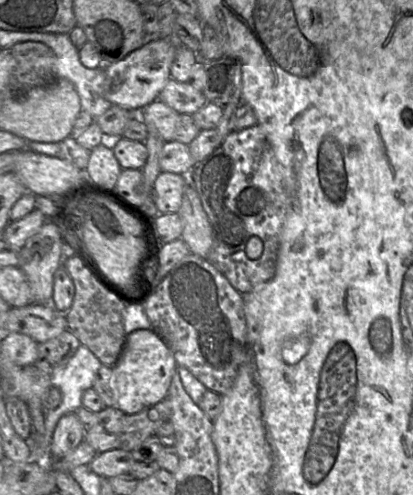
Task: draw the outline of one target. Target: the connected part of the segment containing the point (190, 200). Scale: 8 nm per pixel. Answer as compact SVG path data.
M191 183L184 189L182 204L177 214L183 223L181 239L191 253L207 259L212 247L212 227Z

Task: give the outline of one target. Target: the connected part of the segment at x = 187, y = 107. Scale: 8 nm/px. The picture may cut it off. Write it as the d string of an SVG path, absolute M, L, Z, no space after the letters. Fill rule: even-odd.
M170 78L157 100L162 101L179 114L192 115L207 103L203 92L186 82Z

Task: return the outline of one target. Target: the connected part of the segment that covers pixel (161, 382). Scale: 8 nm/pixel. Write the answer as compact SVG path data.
M152 329L127 334L122 354L112 367L117 408L124 414L136 414L161 402L168 394L177 367L172 351Z

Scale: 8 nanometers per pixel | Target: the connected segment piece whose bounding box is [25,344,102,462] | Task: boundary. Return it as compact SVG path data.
M80 345L73 355L73 357L61 368L57 368L51 374L51 384L53 387L58 388L62 394L62 400L60 405L47 412L44 417L44 426L45 426L45 436L42 443L34 443L32 439L32 433L30 437L25 441L30 449L30 462L43 462L50 461L48 458L48 446L51 441L53 431L56 424L59 422L60 418L75 410L79 407L82 407L82 396L85 390L93 387L95 375L101 367L101 362L98 358L84 345Z

